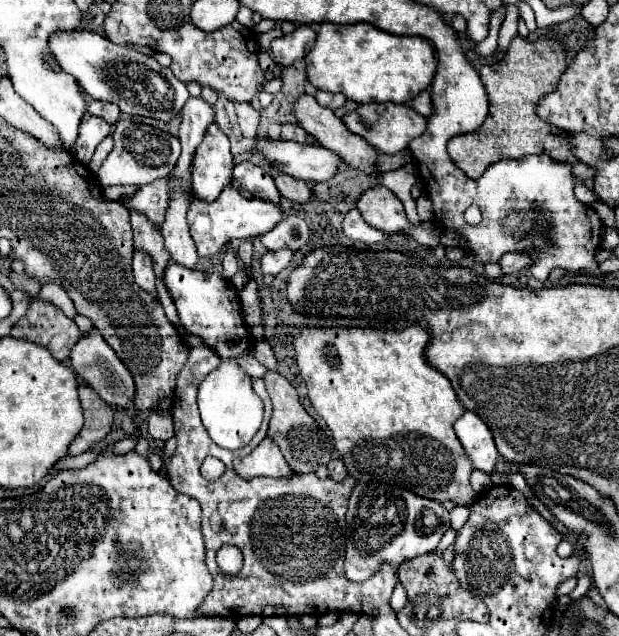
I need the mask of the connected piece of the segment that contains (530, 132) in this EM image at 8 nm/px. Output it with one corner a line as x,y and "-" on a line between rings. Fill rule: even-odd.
517,34
509,44
507,54
501,58
501,62
495,68
491,66
479,68
483,86
489,94
489,114
479,130
471,134
455,136
449,142
449,154
453,162
467,176
479,178
489,164
501,158
517,158
517,156
527,156
527,154
549,154
553,160
569,162
573,168
573,176
577,180
591,180
595,176
595,168
583,164
575,156
571,138
567,134
560,134
559,129
545,124
535,114
535,104
539,102
543,94
555,88
565,68
567,68
567,50
563,42
555,38
531,42

